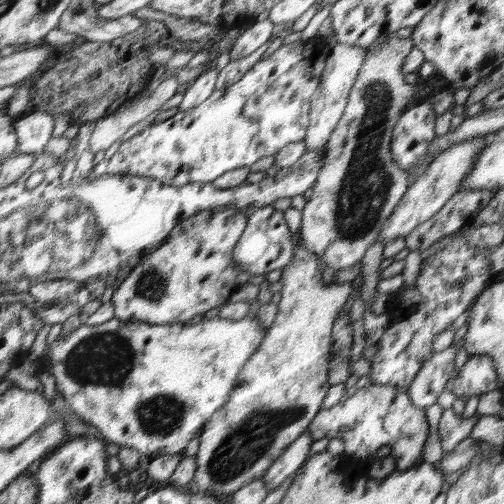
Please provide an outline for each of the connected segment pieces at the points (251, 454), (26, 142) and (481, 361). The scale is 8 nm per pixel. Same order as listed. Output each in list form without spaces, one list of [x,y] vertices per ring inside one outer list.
[[[297,240],[293,262],[282,269],[280,280],[284,287],[281,289],[276,318],[261,347],[253,353],[253,358],[250,358],[240,372],[229,402],[220,407],[209,422],[206,422],[199,436],[200,446],[195,455],[196,470],[193,476],[194,487],[199,492],[230,496],[246,485],[262,479],[274,460],[290,443],[302,436],[322,412],[325,396],[333,387],[330,386],[330,360],[334,360],[332,328],[336,318],[342,316],[342,308],[346,308],[346,300],[353,291],[353,284],[323,284],[323,268],[318,258],[319,256],[309,252]]]
[[[30,111],[14,124],[17,133],[17,153],[42,154],[52,140],[54,116],[44,111]]]
[[[475,352],[460,368],[452,393],[456,400],[457,396],[465,396],[465,400],[468,400],[472,395],[480,398],[480,395],[497,388],[498,374],[492,358]]]

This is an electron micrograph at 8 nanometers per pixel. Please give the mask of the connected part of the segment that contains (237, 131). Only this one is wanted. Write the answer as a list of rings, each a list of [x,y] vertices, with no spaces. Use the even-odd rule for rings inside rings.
[[[314,37],[308,41],[298,41],[293,44],[279,47],[267,58],[260,59],[252,68],[250,68],[238,82],[232,84],[223,92],[214,91],[202,104],[191,108],[187,111],[178,111],[174,116],[160,122],[159,124],[151,123],[141,132],[129,140],[123,141],[116,153],[109,159],[107,173],[111,175],[134,175],[136,178],[160,180],[162,183],[170,186],[185,187],[190,183],[211,183],[212,180],[220,178],[225,172],[234,171],[237,168],[249,167],[264,156],[275,155],[280,148],[284,148],[290,142],[298,142],[305,138],[309,128],[309,110],[312,106],[312,98],[318,83],[320,82],[325,64],[326,57],[332,52],[332,47],[324,42],[324,38]]]

